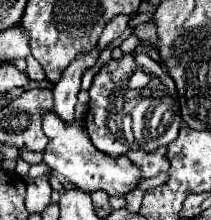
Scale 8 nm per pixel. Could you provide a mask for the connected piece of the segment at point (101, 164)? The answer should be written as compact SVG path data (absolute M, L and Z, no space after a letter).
M47 111L43 115L43 129L45 129L45 135L49 137L49 145L43 151L45 153L43 161L51 169L55 169L63 177L67 177L73 185L77 185L85 191L103 189L109 195L125 195L131 189L135 189L137 183L141 181L139 169L125 155L123 157L107 157L103 151L95 149L91 145L91 139L87 137L87 129L83 123L79 123L79 121L65 123L63 119L59 119L59 115L55 111Z

